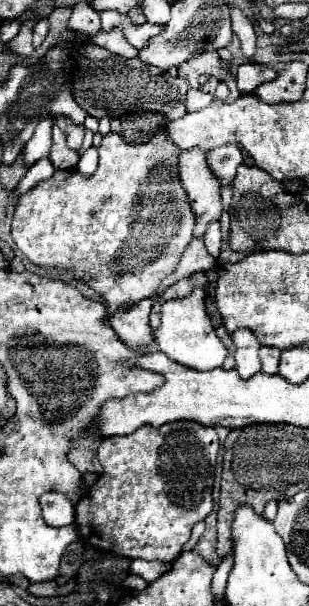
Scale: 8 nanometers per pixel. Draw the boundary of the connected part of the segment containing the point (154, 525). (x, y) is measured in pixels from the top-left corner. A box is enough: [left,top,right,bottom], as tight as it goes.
[76,421,218,563]

